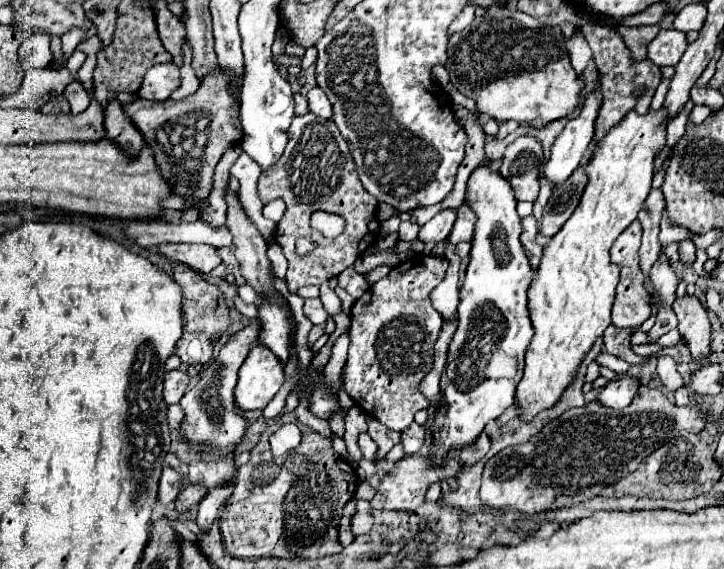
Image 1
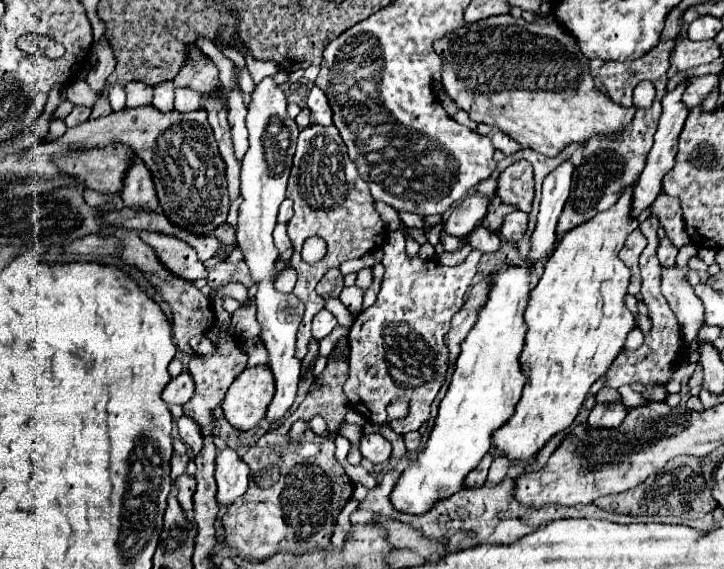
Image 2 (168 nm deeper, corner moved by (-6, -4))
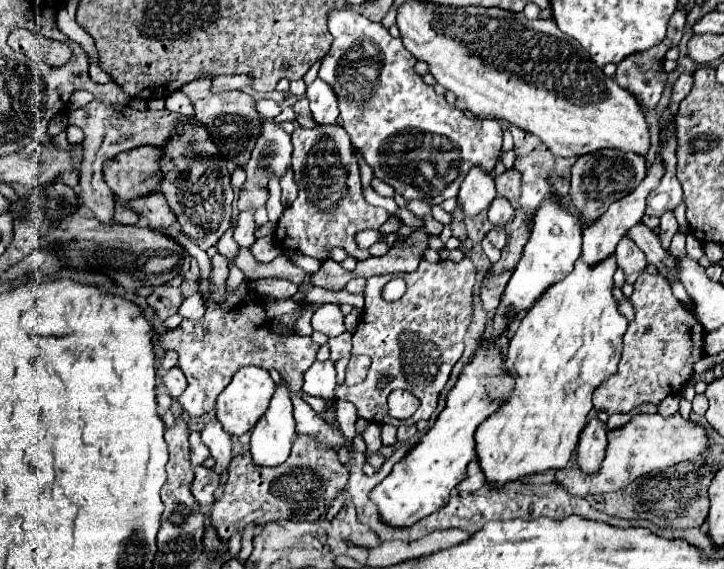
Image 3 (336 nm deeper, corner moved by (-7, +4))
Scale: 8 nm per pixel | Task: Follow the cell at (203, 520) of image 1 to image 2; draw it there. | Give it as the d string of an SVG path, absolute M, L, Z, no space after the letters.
M226 448L216 454L216 482L218 482L218 504L228 506L238 496L242 496L248 488L248 466L242 458L232 450Z

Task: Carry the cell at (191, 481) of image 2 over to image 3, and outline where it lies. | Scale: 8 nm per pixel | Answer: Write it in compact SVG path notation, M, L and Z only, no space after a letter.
M195 466L193 472L195 472L195 478L191 484L191 494L195 496L199 506L213 504L213 492L219 486L219 476L213 470L207 470L203 466Z

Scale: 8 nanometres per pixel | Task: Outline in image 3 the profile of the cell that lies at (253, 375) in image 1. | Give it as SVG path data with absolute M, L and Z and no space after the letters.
M243 366L235 372L231 384L223 390L223 394L217 398L217 420L225 426L225 430L233 436L241 436L247 430L255 426L255 422L261 418L261 414L267 410L269 400L275 392L275 382L271 380L269 372L257 366Z

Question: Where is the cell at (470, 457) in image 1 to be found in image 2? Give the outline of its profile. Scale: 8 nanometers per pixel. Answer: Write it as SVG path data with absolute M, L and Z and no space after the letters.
M490 452L480 460L480 464L466 476L466 488L478 488L478 486L484 486L486 484L486 476L488 476L488 468L492 464L492 458L490 458Z

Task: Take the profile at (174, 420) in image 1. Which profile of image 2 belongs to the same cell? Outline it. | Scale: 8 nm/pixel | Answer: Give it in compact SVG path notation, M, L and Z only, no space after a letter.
M188 416L178 418L176 424L178 424L178 430L180 430L182 442L186 442L186 446L188 446L188 448L194 452L194 456L196 456L196 454L202 450L202 434L200 434L198 424L196 424L192 418L188 418Z

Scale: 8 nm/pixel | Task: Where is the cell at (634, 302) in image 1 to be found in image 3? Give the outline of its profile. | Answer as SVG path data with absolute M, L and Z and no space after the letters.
M629 236L621 238L621 242L617 244L617 250L615 250L615 256L617 256L617 264L619 264L619 268L623 268L625 276L639 274L647 266L645 254L639 250L639 246Z

